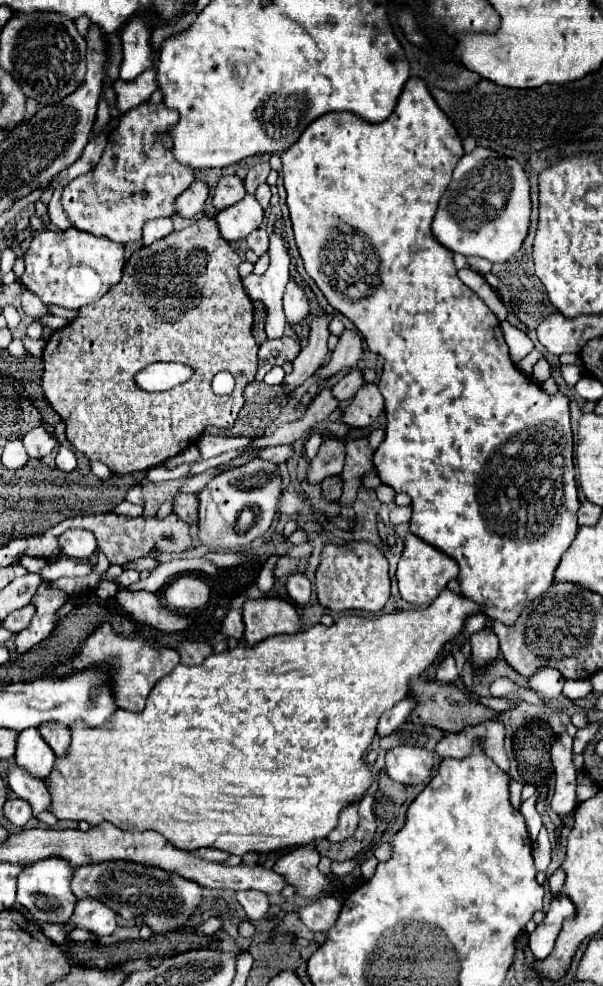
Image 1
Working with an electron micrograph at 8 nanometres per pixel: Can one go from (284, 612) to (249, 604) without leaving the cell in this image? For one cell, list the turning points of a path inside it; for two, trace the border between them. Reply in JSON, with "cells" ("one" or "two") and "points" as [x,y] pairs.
{"cells":"one","points":[[284,609]]}

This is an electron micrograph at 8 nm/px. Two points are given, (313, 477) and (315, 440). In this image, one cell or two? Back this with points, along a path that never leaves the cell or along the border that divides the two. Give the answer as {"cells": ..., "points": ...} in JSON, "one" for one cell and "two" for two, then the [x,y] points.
{"cells":"two","points":[[308,462],[311,462],[318,455],[320,445],[324,442],[324,435]]}

